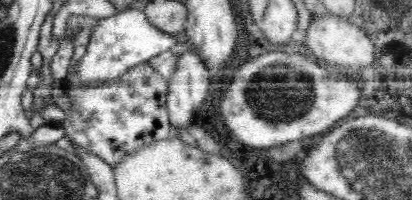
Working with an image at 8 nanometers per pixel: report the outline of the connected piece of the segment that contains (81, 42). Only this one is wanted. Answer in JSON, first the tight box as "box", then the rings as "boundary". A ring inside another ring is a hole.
{"box":[62,16,173,166],"boundary":[[[90,16],[68,18],[64,38],[70,41],[73,31],[76,36],[73,39],[72,64],[62,80],[67,83],[70,99],[70,110],[65,113],[62,125],[71,143],[95,153],[105,163],[114,166],[122,161],[122,157],[134,153],[136,149],[142,149],[142,145],[171,137],[173,127],[166,107],[168,80],[154,71],[148,62],[144,62],[142,65],[138,64],[138,69],[132,69],[132,73],[122,74],[118,81],[110,80],[110,85],[98,84],[94,85],[94,89],[78,89],[78,85],[70,85],[70,77],[74,77],[74,65],[78,65],[78,61],[82,59],[90,41],[91,30],[98,25],[98,21],[101,19]]]}

